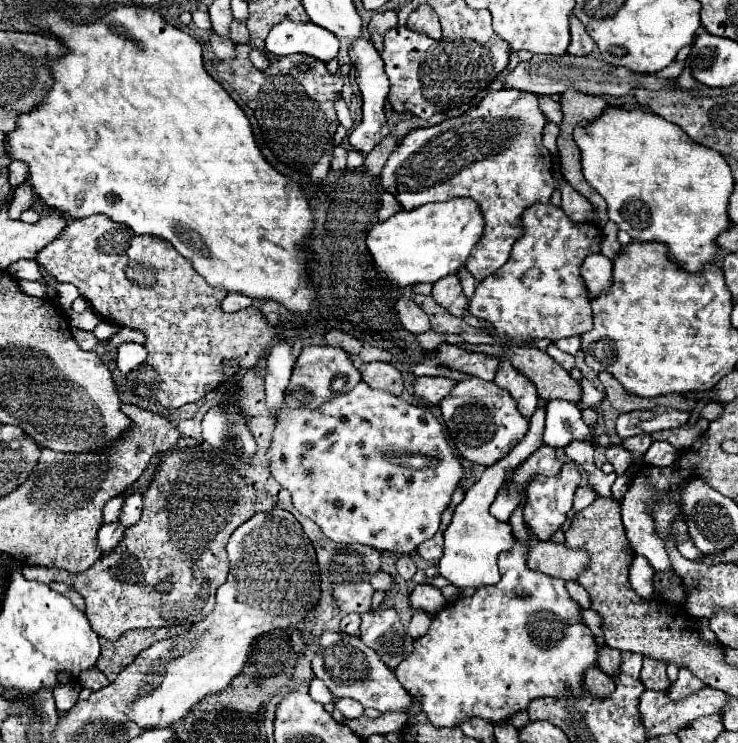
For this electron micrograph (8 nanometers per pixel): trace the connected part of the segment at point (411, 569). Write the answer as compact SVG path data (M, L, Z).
M399 557L397 559L397 573L405 579L405 581L409 581L409 579L413 579L413 575L415 575L415 563L411 561L411 557Z

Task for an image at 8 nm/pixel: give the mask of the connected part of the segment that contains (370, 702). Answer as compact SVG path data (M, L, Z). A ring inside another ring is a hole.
M325 631L319 643L321 649L311 661L313 673L331 689L337 699L351 697L357 699L365 709L371 707L379 713L407 713L407 709L413 705L413 697L407 693L407 689L401 687L395 673L387 669L387 665L379 661L379 655L371 647L363 645L359 637Z

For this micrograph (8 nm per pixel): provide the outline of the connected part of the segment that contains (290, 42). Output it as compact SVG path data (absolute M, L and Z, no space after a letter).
M281 21L265 39L265 47L273 55L305 53L323 63L329 63L338 55L340 42L331 32L315 23Z

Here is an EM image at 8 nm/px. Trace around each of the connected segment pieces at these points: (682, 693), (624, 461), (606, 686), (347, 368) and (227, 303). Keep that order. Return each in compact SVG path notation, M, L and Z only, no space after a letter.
M679 669L679 677L673 683L673 687L669 689L669 697L671 697L671 701L677 703L679 699L699 693L703 687L705 687L703 681L699 681L693 673L687 673L687 669Z
M611 445L607 447L607 461L615 467L617 475L623 475L631 465L631 453L621 445Z
M597 665L587 671L585 689L595 697L609 697L615 691L615 683L609 675L605 675Z
M305 347L293 367L285 405L319 409L323 405L323 401L331 401L333 397L351 391L359 383L361 383L361 373L359 373L359 369L353 367L347 353L343 353L341 349L335 349L335 347Z
M229 293L221 301L221 311L233 313L233 311L239 311L239 309L245 309L245 307L251 307L251 305L253 305L253 299L245 297L245 295L239 295L239 293Z

